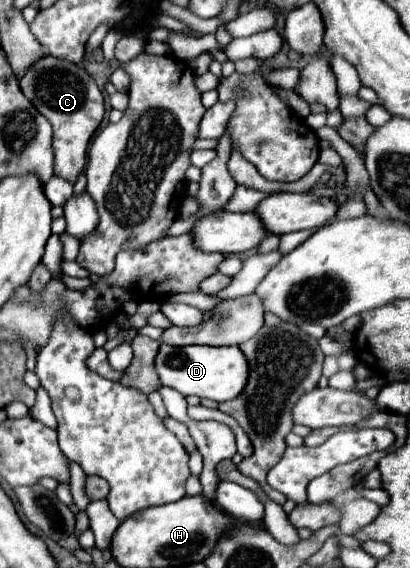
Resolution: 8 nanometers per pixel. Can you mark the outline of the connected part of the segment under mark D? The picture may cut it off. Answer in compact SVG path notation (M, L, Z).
M162 345L156 357L156 371L162 385L180 391L182 395L198 395L214 401L236 399L240 391L244 391L248 383L248 361L240 347L204 347L204 345L188 345L188 347L170 347Z

